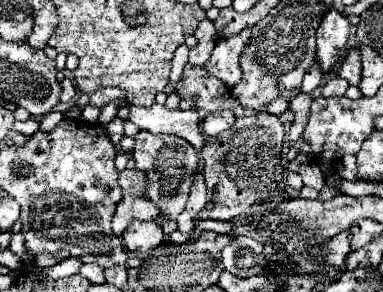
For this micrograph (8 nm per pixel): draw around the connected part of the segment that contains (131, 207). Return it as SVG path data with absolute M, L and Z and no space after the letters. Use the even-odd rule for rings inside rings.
M125 169L119 175L119 185L123 189L123 201L117 205L115 217L113 217L113 233L121 235L133 219L149 221L157 219L161 209L147 201L145 189L147 189L147 173L137 169Z

